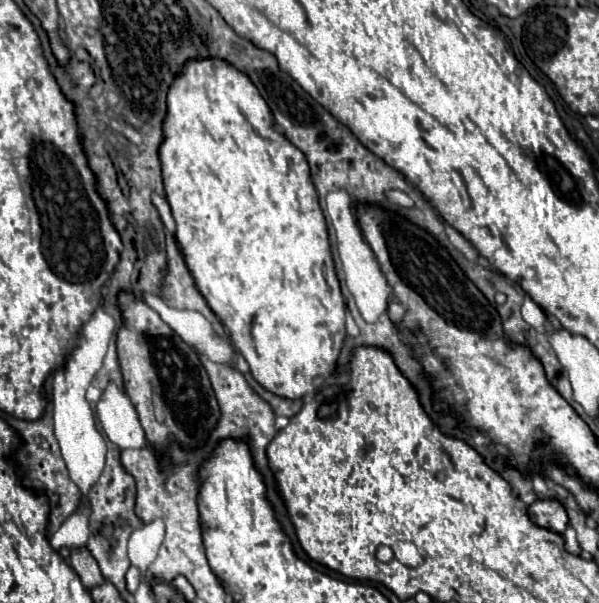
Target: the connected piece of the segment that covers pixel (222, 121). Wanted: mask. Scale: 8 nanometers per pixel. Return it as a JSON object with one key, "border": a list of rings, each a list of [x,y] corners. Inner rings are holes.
{"border":[[[194,56],[184,62],[184,66],[174,74],[168,94],[166,94],[166,118],[162,124],[164,142],[160,144],[160,168],[166,190],[166,200],[172,208],[172,216],[176,220],[176,244],[184,256],[184,262],[194,278],[196,288],[206,298],[210,310],[222,320],[224,328],[230,332],[234,346],[248,360],[252,376],[270,392],[282,394],[284,398],[302,398],[308,392],[316,392],[322,384],[320,380],[332,376],[336,358],[342,348],[342,340],[346,336],[344,326],[344,296],[340,292],[340,282],[336,278],[334,260],[330,252],[330,240],[326,230],[326,220],[322,208],[318,204],[318,192],[310,178],[310,166],[302,150],[298,150],[284,134],[276,132],[276,122],[270,106],[260,96],[258,88],[250,80],[250,76],[238,70],[234,64],[220,58],[202,58]]]}

